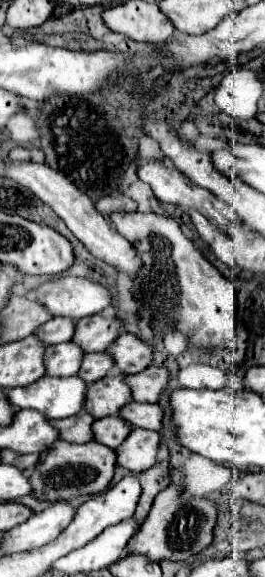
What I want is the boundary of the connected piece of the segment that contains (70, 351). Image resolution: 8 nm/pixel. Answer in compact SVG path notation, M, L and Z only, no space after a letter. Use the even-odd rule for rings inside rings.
M72 341L46 347L46 353L44 353L46 375L50 375L50 377L76 375L80 369L80 363L82 363L82 355L84 355L84 351Z

